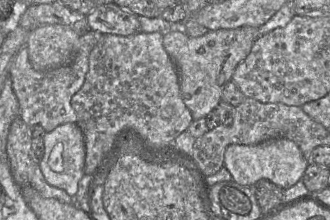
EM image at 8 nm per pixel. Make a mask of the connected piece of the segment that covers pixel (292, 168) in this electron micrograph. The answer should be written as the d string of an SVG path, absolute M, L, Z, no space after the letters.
M286 138L269 139L257 145L232 144L227 147L224 156L225 167L239 185L252 186L257 181L266 179L283 190L302 180L308 164L298 145Z

